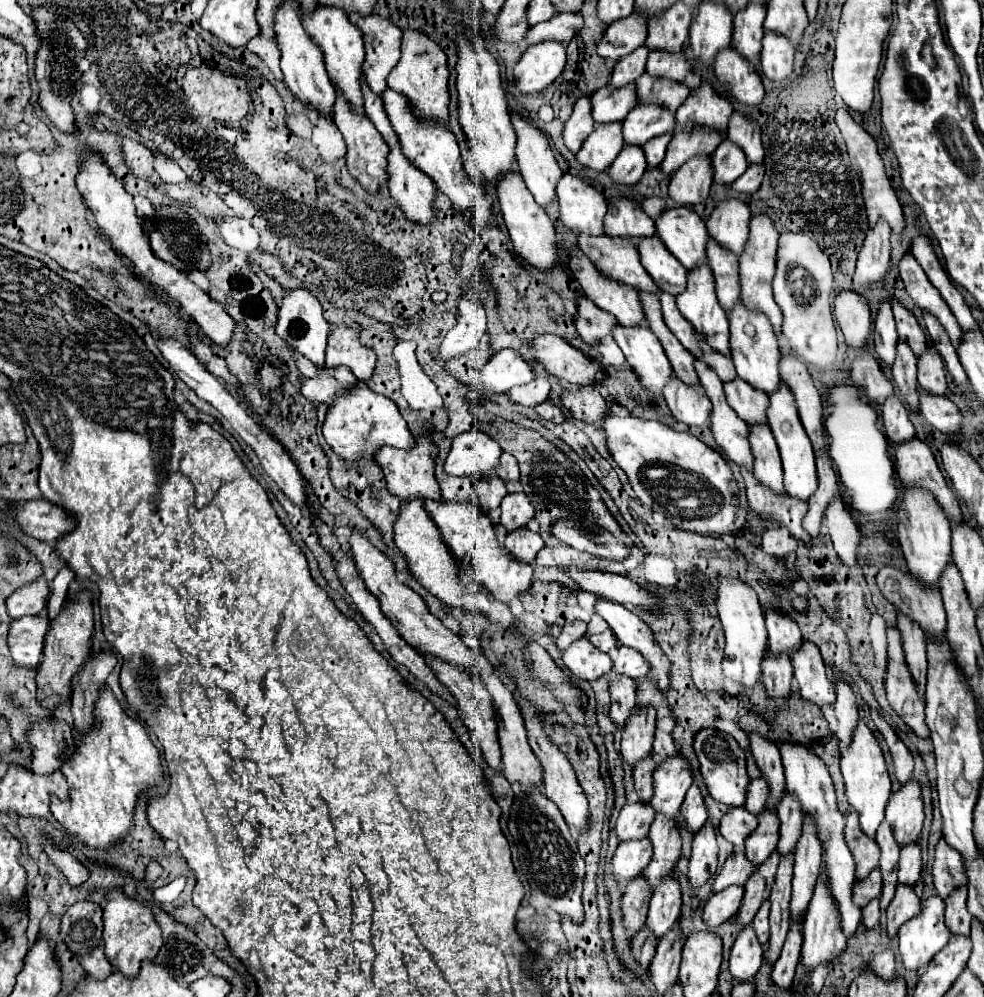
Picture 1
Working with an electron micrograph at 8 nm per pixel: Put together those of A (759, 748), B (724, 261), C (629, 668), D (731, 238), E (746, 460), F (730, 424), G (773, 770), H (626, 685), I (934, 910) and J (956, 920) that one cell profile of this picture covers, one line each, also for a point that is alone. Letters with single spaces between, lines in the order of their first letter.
A G
B
C
D
E F
H
I
J

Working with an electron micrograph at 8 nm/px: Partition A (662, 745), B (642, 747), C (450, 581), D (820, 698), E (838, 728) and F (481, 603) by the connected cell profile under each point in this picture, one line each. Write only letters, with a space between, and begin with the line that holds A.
A
B
C F
D
E

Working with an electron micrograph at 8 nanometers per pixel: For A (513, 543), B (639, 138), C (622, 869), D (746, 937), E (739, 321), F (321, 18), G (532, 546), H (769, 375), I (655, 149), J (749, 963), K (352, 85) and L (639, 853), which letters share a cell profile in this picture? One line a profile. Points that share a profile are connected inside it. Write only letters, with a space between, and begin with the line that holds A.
A G
B
C L
D J
E H
F K
I

